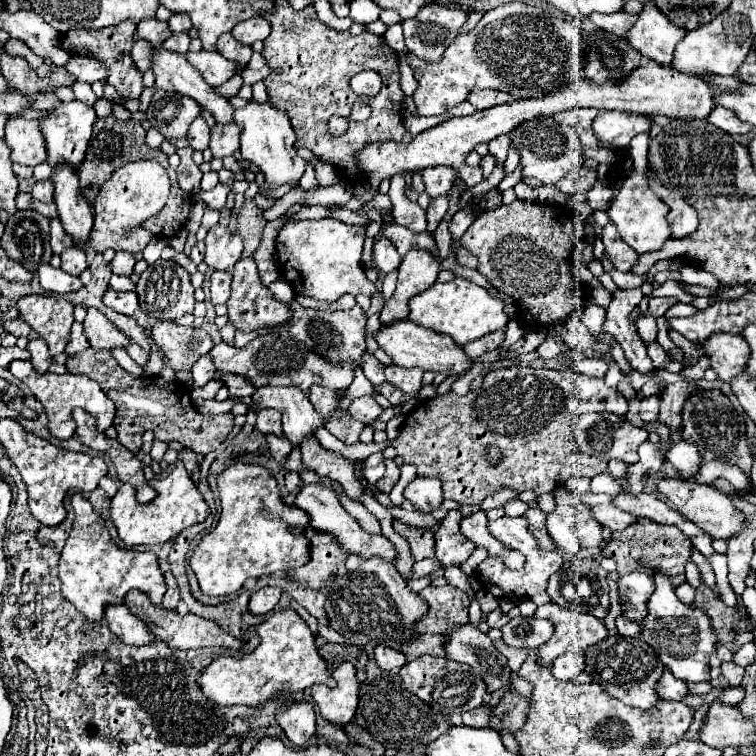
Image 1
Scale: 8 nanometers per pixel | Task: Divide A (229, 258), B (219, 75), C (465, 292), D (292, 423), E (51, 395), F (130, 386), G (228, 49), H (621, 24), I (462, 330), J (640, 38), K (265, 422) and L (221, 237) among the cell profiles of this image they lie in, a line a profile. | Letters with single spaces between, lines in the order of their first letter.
A L
B
C I
D
E
F
G
H
J
K

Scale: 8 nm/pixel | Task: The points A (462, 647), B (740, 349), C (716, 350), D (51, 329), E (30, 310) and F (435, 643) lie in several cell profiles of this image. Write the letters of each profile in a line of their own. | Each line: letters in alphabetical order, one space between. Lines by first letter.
A
B C
D E
F

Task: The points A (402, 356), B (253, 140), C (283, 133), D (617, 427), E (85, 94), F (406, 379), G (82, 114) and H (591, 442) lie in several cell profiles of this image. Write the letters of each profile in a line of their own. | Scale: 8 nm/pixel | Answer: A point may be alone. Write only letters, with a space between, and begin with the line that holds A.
A
B C
D H
E
F
G

